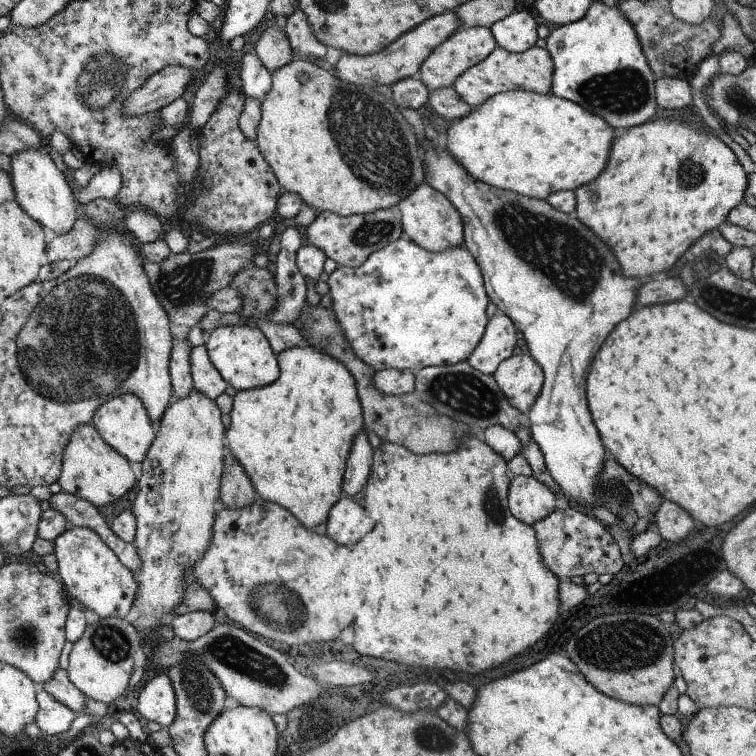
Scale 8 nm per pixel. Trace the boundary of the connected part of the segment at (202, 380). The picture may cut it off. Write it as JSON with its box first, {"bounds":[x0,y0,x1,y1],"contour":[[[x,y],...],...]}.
{"bounds":[190,344,228,400],"contour":[[[205,344],[191,350],[190,362],[194,390],[200,391],[214,400],[225,392],[228,383],[212,364]]]}

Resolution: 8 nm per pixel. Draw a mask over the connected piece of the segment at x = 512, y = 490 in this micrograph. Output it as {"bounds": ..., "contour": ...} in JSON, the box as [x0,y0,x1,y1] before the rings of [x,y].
{"bounds":[507,475,558,526],"contour":[[[513,475],[511,480],[507,498],[512,514],[520,522],[533,526],[554,512],[558,495],[552,493],[534,475]]]}

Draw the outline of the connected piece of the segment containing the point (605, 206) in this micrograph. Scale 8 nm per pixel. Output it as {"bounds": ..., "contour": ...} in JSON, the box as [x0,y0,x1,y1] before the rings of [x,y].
{"bounds":[574,119,748,278],"contour":[[[668,119],[648,121],[644,124],[630,127],[626,133],[616,138],[616,142],[612,146],[612,154],[608,158],[606,170],[596,180],[592,180],[590,184],[586,184],[586,186],[576,190],[576,212],[574,214],[578,214],[580,222],[584,222],[588,228],[592,228],[592,232],[596,236],[600,236],[612,248],[612,252],[614,252],[624,276],[628,276],[628,278],[644,278],[644,276],[650,276],[654,272],[668,272],[682,255],[688,255],[689,248],[703,234],[715,228],[720,228],[726,222],[728,213],[743,201],[743,196],[748,186],[747,176],[742,166],[738,163],[734,152],[711,132],[704,134],[694,129],[690,124]]]}

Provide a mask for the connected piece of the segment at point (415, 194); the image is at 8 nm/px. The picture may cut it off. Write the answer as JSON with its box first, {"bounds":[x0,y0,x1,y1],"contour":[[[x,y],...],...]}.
{"bounds":[396,183,464,251],"contour":[[[428,183],[419,184],[396,206],[401,214],[404,235],[427,251],[441,251],[464,244],[463,222],[456,207],[439,190]]]}

